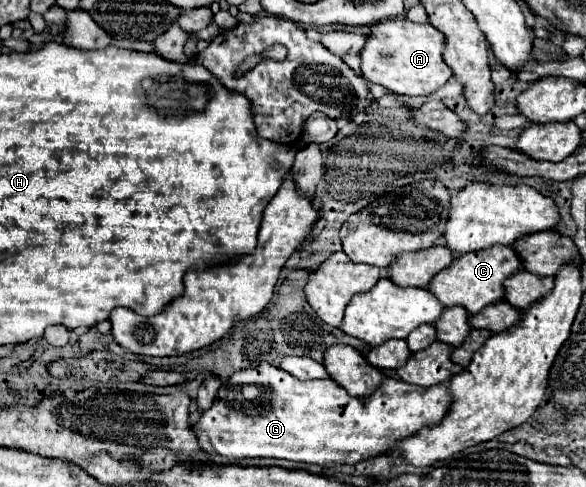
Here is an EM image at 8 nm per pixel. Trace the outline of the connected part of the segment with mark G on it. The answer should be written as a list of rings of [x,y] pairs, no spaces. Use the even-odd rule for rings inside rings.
[[[260,363],[254,369],[236,371],[220,389],[218,395],[206,411],[200,413],[198,423],[192,427],[194,433],[206,433],[212,447],[218,455],[240,461],[240,459],[256,459],[256,457],[276,457],[288,461],[300,461],[308,465],[320,467],[336,467],[342,463],[358,463],[370,459],[380,453],[388,453],[398,439],[404,435],[412,435],[424,425],[438,423],[450,407],[450,395],[446,385],[434,387],[418,387],[396,379],[386,379],[372,395],[368,397],[350,397],[344,387],[340,387],[332,379],[318,379],[318,381],[300,381],[286,373],[280,367],[270,363]],[[244,385],[252,385],[258,389],[254,399],[246,399],[242,393]]]

